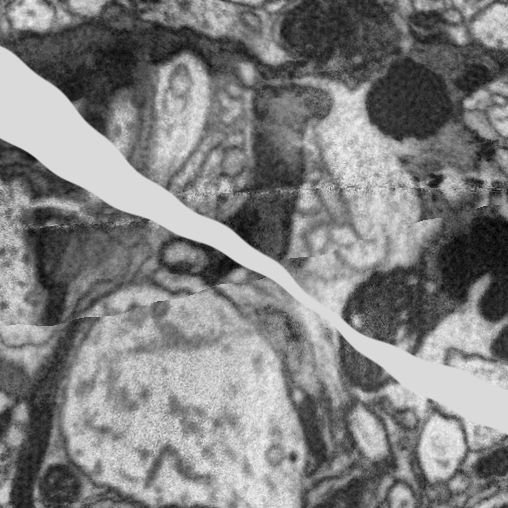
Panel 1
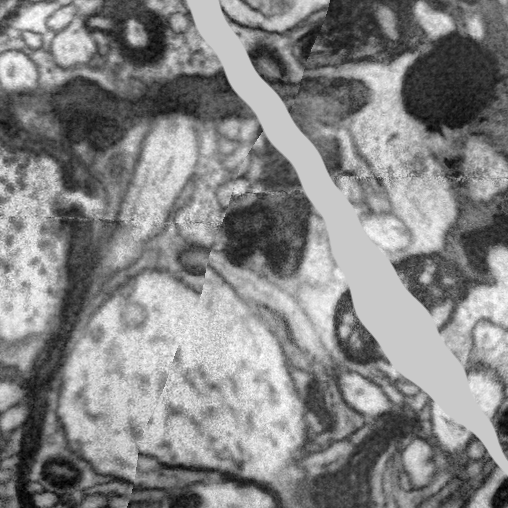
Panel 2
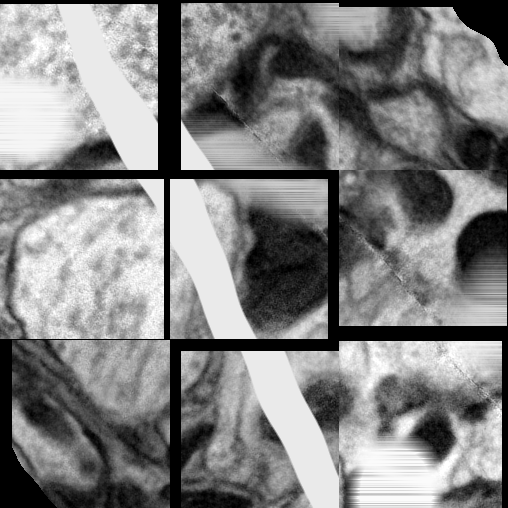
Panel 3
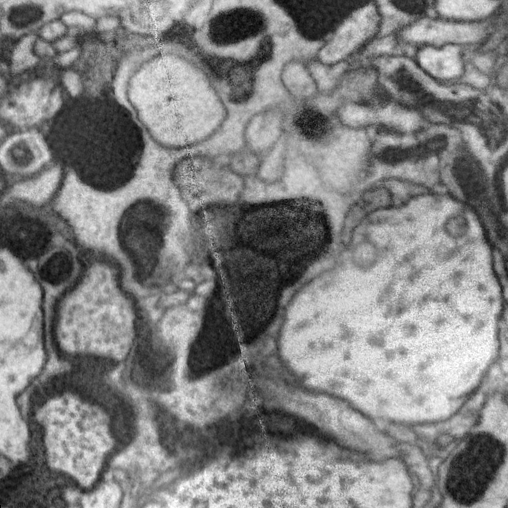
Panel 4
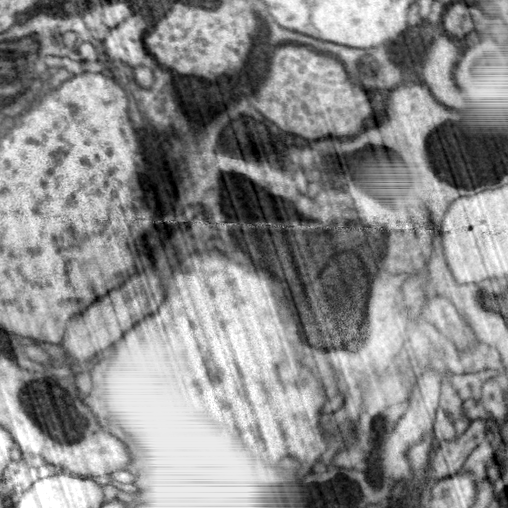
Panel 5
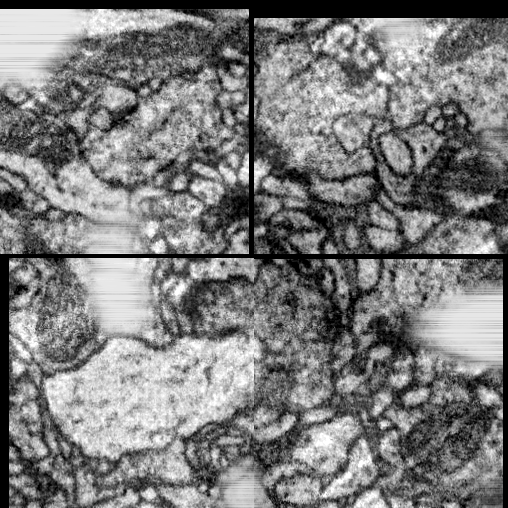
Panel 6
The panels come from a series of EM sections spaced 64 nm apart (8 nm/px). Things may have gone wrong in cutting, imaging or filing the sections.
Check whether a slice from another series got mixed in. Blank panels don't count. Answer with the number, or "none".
6

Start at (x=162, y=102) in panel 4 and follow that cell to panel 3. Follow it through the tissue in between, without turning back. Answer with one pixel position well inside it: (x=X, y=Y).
(x=440, y=351)

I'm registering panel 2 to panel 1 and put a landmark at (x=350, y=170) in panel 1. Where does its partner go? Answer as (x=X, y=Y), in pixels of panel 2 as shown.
(x=381, y=160)

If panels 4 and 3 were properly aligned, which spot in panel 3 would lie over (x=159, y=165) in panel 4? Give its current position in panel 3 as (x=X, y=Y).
(x=434, y=268)

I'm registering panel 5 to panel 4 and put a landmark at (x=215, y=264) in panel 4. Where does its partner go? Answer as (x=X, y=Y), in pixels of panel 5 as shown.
(x=322, y=223)

